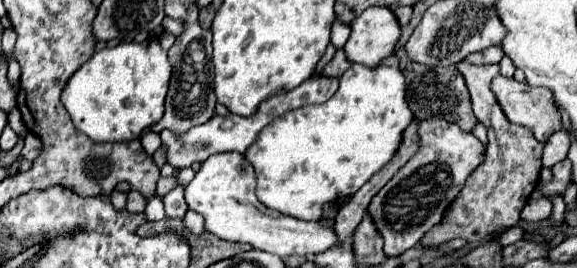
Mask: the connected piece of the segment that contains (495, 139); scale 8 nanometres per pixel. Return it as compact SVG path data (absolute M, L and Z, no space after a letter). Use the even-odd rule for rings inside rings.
M461 61L457 63L457 71L463 75L465 85L469 89L475 117L483 125L487 125L487 155L483 165L475 173L471 173L461 193L449 205L441 223L429 229L425 237L419 241L417 247L421 249L437 249L455 237L485 241L489 235L495 235L507 227L517 225L521 221L519 213L539 181L543 143L539 143L533 137L531 129L509 123L503 117L503 111L499 109L499 103L495 103L495 95L489 89L491 79L499 75L499 65L471 65Z

